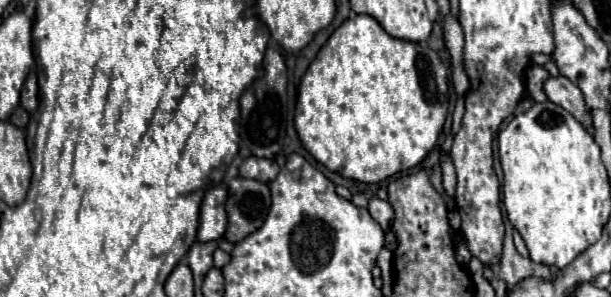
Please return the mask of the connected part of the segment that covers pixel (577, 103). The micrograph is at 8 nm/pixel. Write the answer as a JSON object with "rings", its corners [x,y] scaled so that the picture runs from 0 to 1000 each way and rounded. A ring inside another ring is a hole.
{"rings":[[[913,253],[913,259],[897,259],[894,273],[890,273],[890,313],[894,313],[894,327],[903,340],[903,347],[910,347],[910,354],[917,354],[917,360],[923,360],[930,380],[936,380],[946,407],[953,407],[953,421],[959,421],[962,434],[966,434],[966,448],[969,448],[969,421],[966,421],[966,374],[959,367],[959,354],[956,354],[956,327],[953,327],[953,306],[939,286],[939,279],[933,279],[926,259],[920,259],[920,253]]]}

